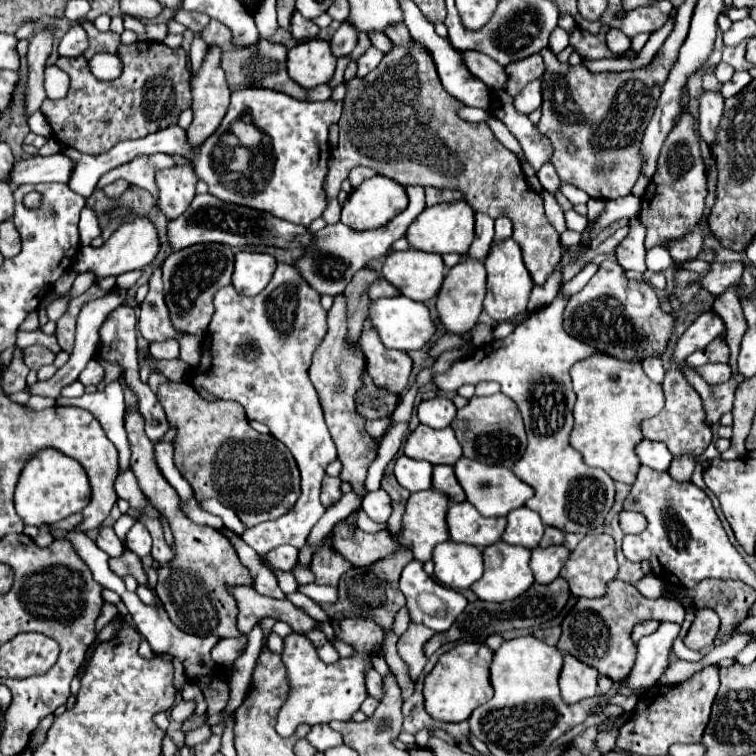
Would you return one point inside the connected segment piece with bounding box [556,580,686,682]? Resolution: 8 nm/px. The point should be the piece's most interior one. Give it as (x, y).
(598, 631)

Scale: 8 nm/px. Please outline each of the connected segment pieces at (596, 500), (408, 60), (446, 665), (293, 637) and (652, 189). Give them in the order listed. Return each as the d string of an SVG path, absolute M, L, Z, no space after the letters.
M558 294L550 306L532 312L532 316L510 336L476 348L476 352L458 360L448 372L438 374L434 384L444 392L450 392L464 384L478 384L480 380L498 382L502 394L518 404L528 434L528 448L512 466L512 472L534 488L534 496L526 506L538 512L546 526L560 528L562 532L588 534L604 524L604 518L614 504L614 480L602 470L586 466L582 456L568 444L574 424L572 408L576 402L568 372L572 364L586 356L600 354L600 350L566 334L562 328L566 302L568 300Z
M414 44L414 48L394 46L392 52L388 52L382 58L382 62L374 72L370 72L366 78L352 78L348 82L348 94L344 98L344 110L338 122L340 142L336 150L332 150L328 162L328 176L324 182L326 210L322 218L328 224L340 220L340 202L338 202L340 184L348 178L350 170L360 164L374 168L378 174L392 178L402 186L418 184L424 188L434 186L434 188L460 190L464 194L464 200L472 206L474 212L486 213L493 219L504 215L514 222L512 238L520 244L524 264L530 270L532 278L536 280L536 284L542 284L562 256L560 234L544 216L542 196L526 190L526 178L520 170L520 162L516 160L516 156L496 140L496 136L492 134L486 122L470 124L460 120L456 114L460 106L462 104L458 100L454 100L452 96L448 96L448 92L444 92L436 68L432 64L432 58L428 58L426 50L418 44Z
M458 644L444 652L432 672L424 678L424 708L440 722L454 724L464 722L470 714L492 698L492 686L488 682L488 668L492 662L492 650L484 644Z
M288 634L284 638L282 660L288 674L288 700L278 712L276 732L280 736L292 736L300 724L326 724L332 720L352 720L354 712L368 696L364 686L364 672L372 664L368 654L354 654L352 658L340 658L336 664L324 664L316 648L302 634Z
M686 112L664 140L656 176L652 176L640 206L640 222L646 226L646 250L654 246L668 246L668 240L678 240L692 232L702 218L706 198L706 170L700 158L698 138L692 130L692 118Z

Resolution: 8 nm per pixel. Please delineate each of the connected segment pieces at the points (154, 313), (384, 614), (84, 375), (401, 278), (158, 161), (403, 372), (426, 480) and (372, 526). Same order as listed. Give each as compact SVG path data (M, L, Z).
M156 268L148 280L150 292L140 306L140 318L138 318L138 330L148 342L162 342L168 338L178 338L180 332L176 332L170 324L170 314L164 304L164 290L162 290L162 268Z
M398 544L398 552L394 556L384 558L384 560L372 564L370 568L354 568L350 572L346 572L340 578L340 584L338 584L338 600L332 602L332 604L322 604L322 608L330 616L340 614L340 618L354 618L354 616L356 618L358 616L370 618L384 632L390 632L396 612L404 606L404 596L398 590L398 578L400 578L400 572L402 572L404 564L408 564L410 560L412 560L412 554Z
M90 360L88 366L80 372L78 380L80 380L84 386L90 386L90 384L98 384L98 382L102 380L102 376L104 376L104 370L102 370L102 366L98 364L98 360Z
M420 250L390 252L382 276L416 302L426 302L436 296L444 280L444 262L440 254L428 254Z
M152 154L152 156L136 156L136 160L130 160L128 164L122 164L120 168L114 168L112 172L104 174L98 181L96 188L103 189L106 184L124 178L130 184L146 188L154 200L158 202L158 188L156 188L156 172L160 168L170 168L175 165L174 160L168 154Z
M368 330L360 336L360 344L366 356L368 374L374 378L376 386L386 388L388 392L400 394L410 380L412 360L406 352L388 350L382 346L374 330Z
M402 454L396 458L394 476L398 484L410 492L428 490L432 486L432 464L424 460L412 460Z
M362 510L358 512L358 520L360 520L360 528L364 532L380 532L380 530L386 530L388 532L388 524L376 524L376 522L372 522Z

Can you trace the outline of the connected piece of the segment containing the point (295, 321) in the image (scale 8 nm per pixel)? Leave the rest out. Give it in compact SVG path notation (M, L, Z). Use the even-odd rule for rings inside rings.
M278 264L272 282L258 296L242 296L234 290L232 284L226 288L220 288L214 296L214 306L216 306L216 312L212 316L212 322L204 338L202 358L198 362L198 370L194 368L194 372L190 372L190 384L198 392L206 390L218 398L236 400L238 404L242 404L248 420L266 424L270 428L270 434L290 448L302 476L302 482L300 482L302 492L294 508L272 522L264 522L254 528L248 528L240 538L248 546L252 546L258 554L270 552L280 544L290 544L300 550L306 544L306 538L314 528L314 524L326 512L326 508L320 504L320 482L326 474L326 466L336 458L336 446L326 428L318 394L308 378L312 354L328 332L326 310L320 304L320 294L310 284L304 284L304 278L300 276L300 272L296 272L296 266L292 264Z

